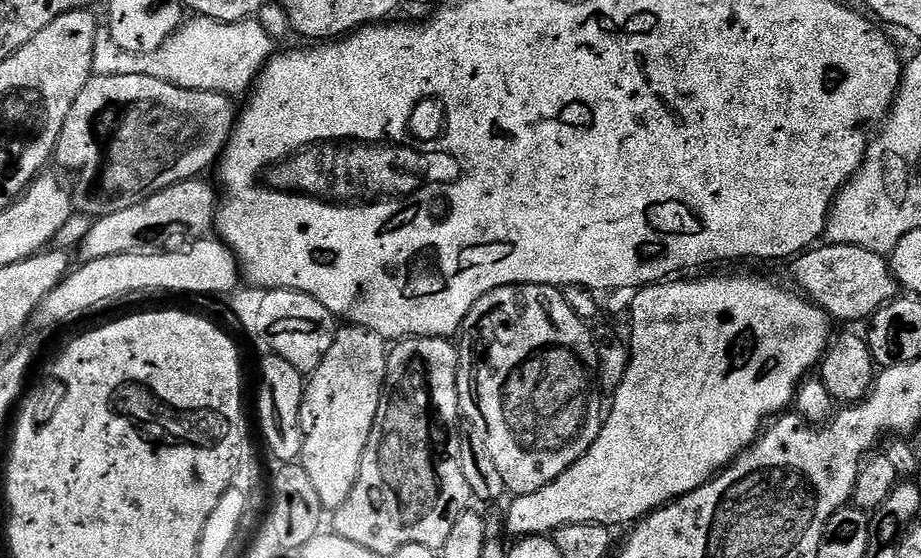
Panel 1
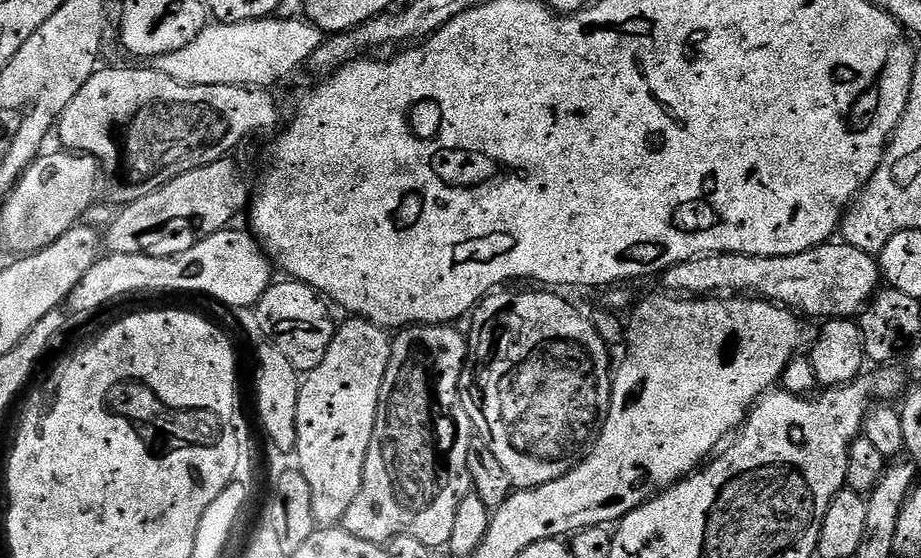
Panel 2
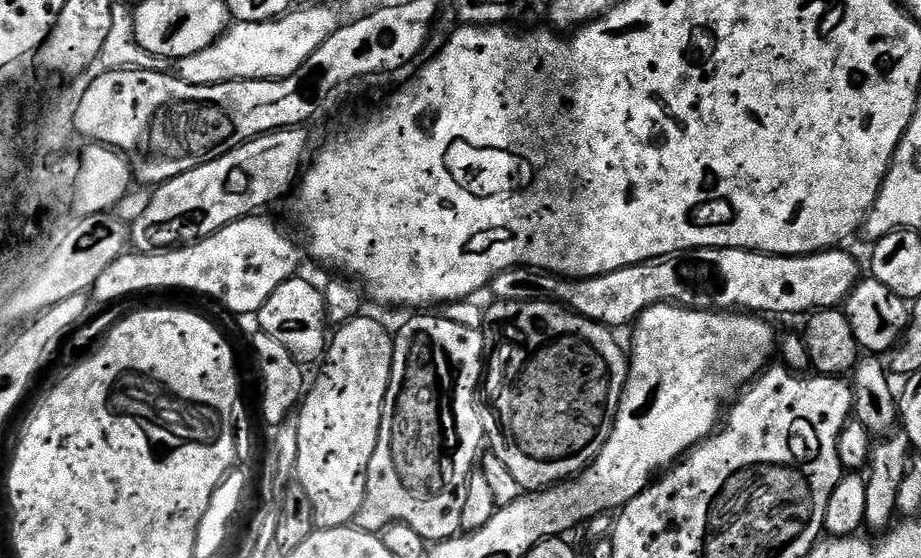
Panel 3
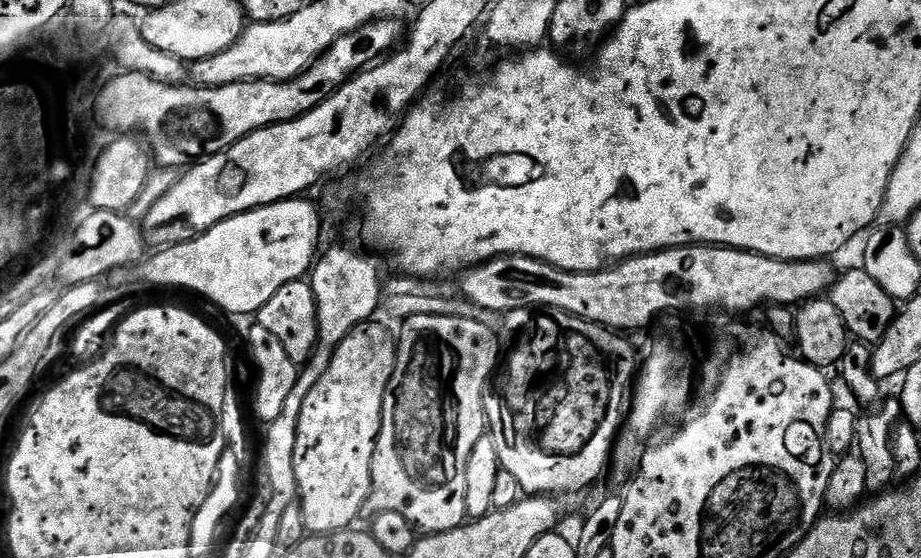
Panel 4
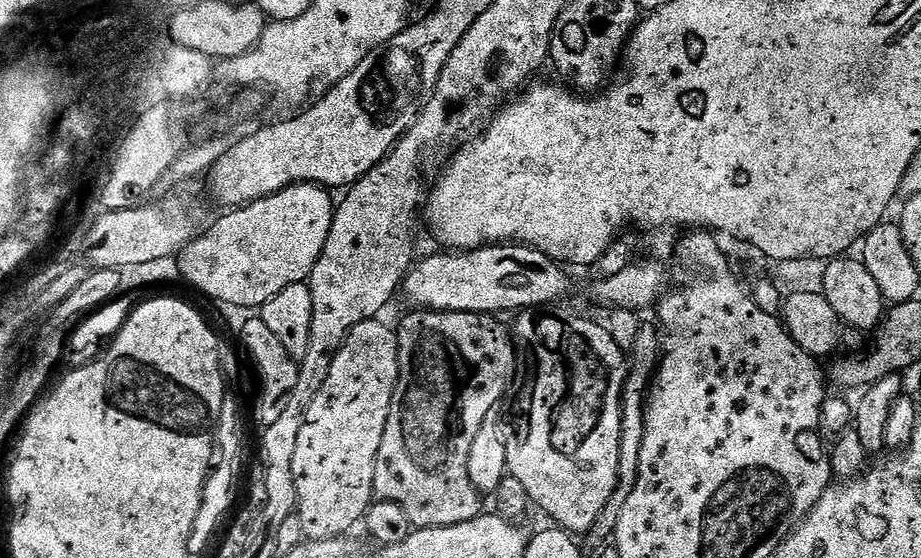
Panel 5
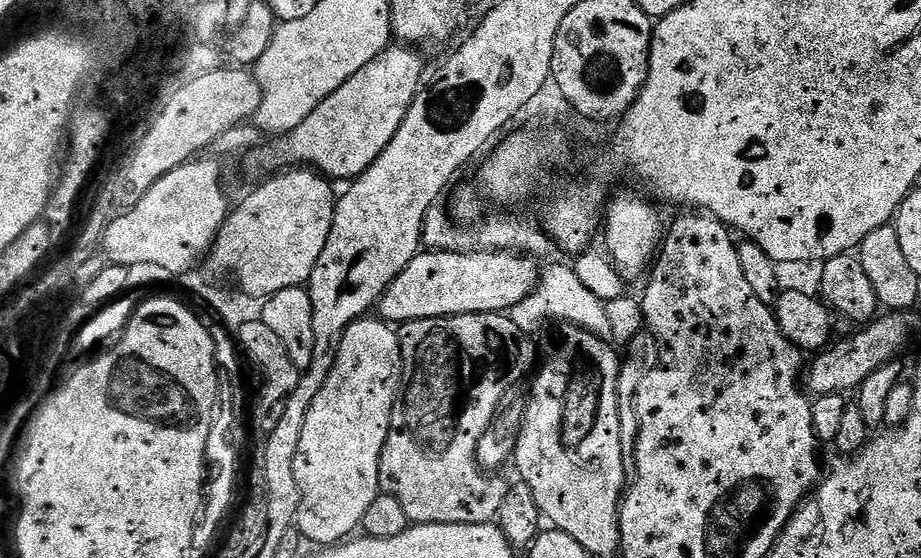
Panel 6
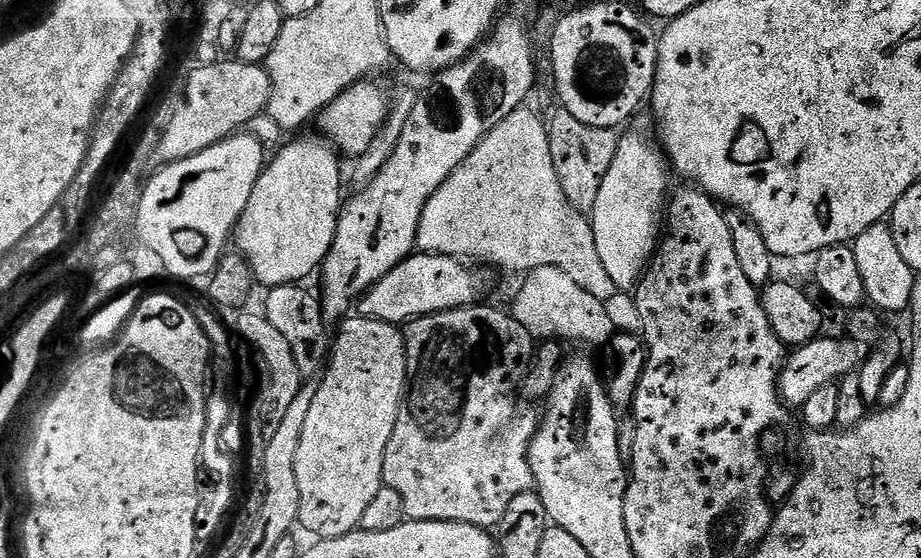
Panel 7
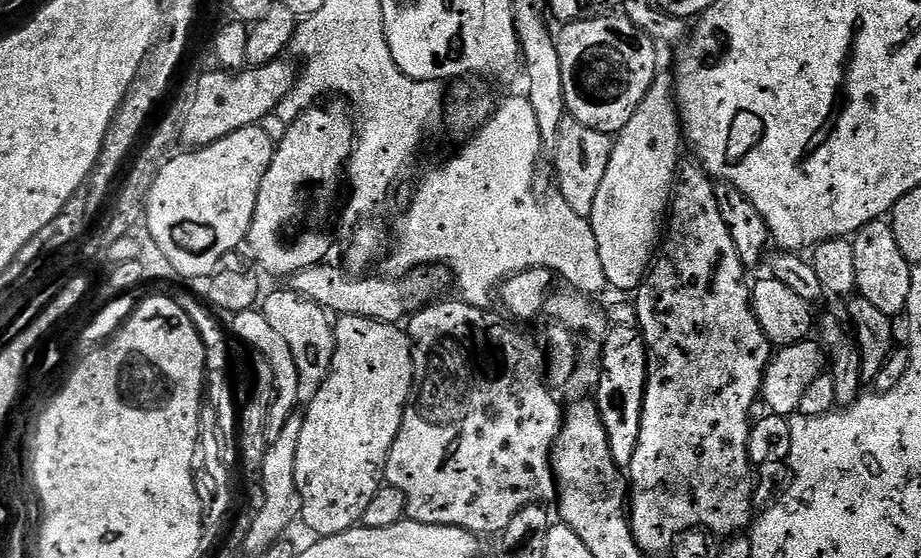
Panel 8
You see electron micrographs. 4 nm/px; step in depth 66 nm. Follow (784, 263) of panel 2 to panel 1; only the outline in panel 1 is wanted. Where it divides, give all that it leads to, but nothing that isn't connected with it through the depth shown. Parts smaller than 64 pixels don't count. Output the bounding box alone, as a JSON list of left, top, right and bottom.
[791,242,898,322]

